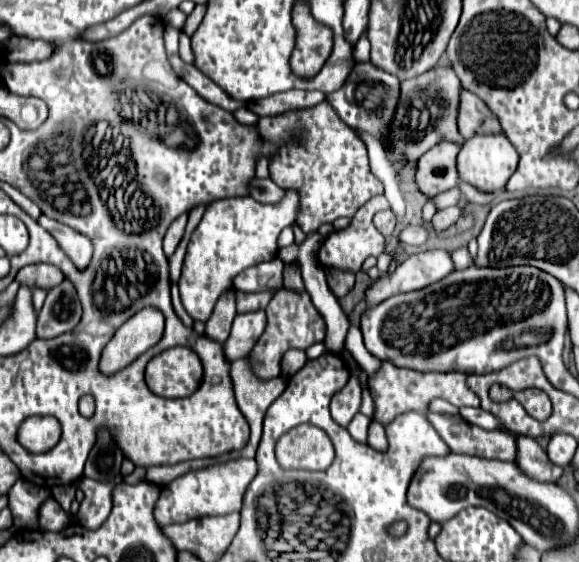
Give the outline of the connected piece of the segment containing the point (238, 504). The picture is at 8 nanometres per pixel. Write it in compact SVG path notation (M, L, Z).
M240 458L240 460L228 460L224 464L214 464L202 470L186 472L184 476L178 476L170 484L162 486L160 496L156 500L154 518L158 524L174 524L174 522L188 522L192 518L204 518L204 516L224 516L232 512L240 512L242 508L242 496L256 476L254 460Z

